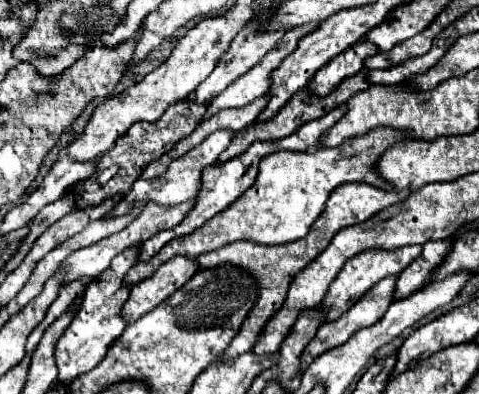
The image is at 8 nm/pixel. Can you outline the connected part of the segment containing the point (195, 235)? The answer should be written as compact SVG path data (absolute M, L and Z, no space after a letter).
M373 130L371 134L359 136L359 138L349 138L341 146L335 148L319 148L315 152L273 152L271 156L265 156L259 162L259 176L255 184L239 196L235 204L231 204L227 210L205 222L201 228L195 232L173 238L167 242L151 262L145 264L135 264L123 278L123 286L131 288L133 284L149 278L155 274L155 270L165 264L169 258L175 256L187 256L187 258L197 258L199 254L219 250L227 244L247 240L253 244L263 244L263 246L277 246L277 244L287 244L295 242L303 236L309 234L313 222L319 218L319 214L325 208L325 202L333 188L345 182L365 182L371 186L377 186L381 190L391 190L391 184L381 180L373 166L379 160L379 156L393 146L397 140L401 140L403 134L397 130Z

